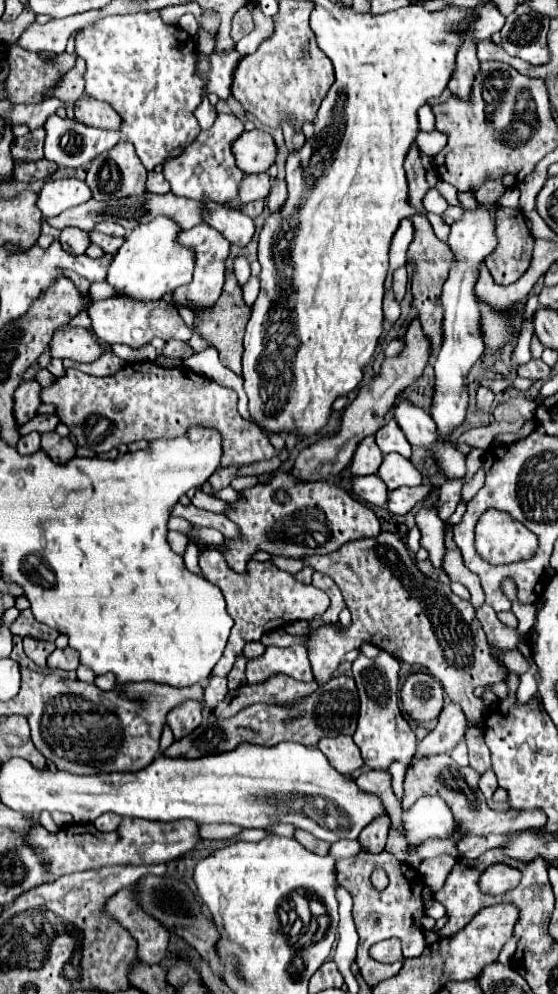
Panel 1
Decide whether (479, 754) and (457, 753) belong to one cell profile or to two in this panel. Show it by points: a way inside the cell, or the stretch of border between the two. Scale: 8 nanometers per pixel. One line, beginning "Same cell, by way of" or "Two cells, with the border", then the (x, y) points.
Two cells, with the border (464, 738), (467, 741), (468, 747), (468, 766)

